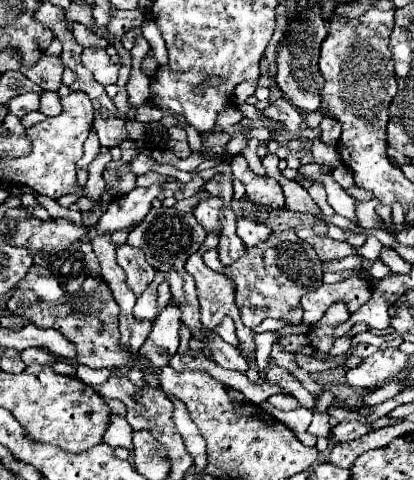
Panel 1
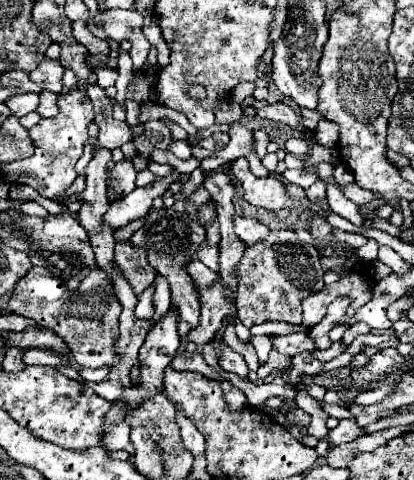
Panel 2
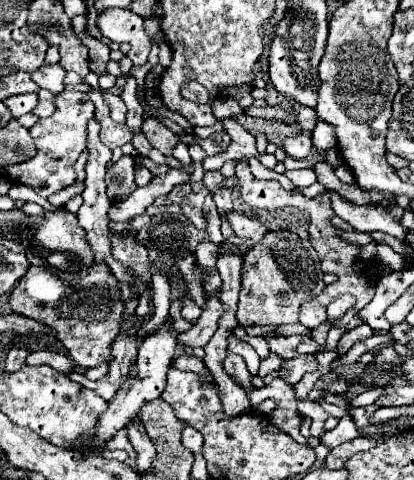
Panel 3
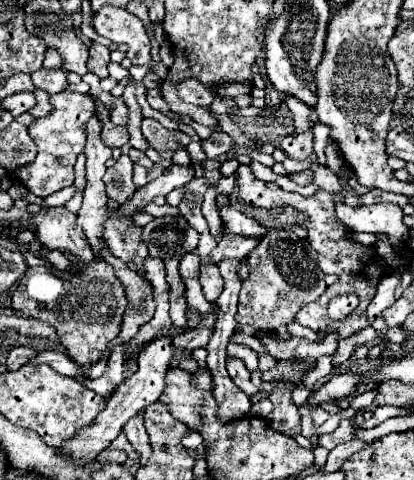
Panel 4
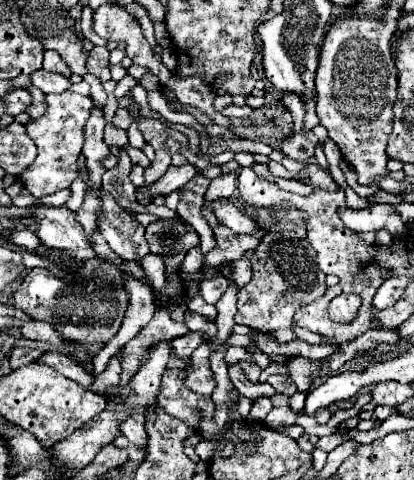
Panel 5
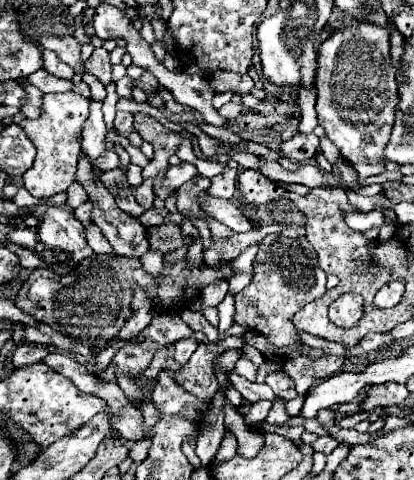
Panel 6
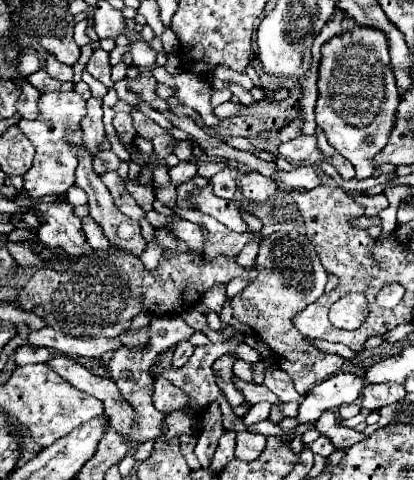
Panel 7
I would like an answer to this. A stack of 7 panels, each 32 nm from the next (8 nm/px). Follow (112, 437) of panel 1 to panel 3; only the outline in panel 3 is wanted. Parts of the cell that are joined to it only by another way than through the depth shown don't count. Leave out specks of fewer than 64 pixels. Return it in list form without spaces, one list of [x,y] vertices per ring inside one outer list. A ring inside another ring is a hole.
[[[126,428],[118,430],[118,434],[116,434],[112,440],[108,440],[106,448],[108,448],[108,450],[126,450],[126,452],[132,452],[134,448],[132,448],[132,444],[130,444],[130,440],[128,440]]]

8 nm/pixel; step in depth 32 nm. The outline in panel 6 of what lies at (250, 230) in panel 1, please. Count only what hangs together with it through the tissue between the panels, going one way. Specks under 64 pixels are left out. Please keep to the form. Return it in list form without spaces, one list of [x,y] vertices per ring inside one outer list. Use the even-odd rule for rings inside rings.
[[[204,192],[200,198],[200,210],[206,212],[208,216],[216,218],[218,222],[226,224],[230,230],[234,232],[248,232],[252,230],[252,224],[246,220],[246,216],[240,212],[240,208],[236,208],[236,204],[232,200],[224,200],[224,198],[214,198],[208,192]]]

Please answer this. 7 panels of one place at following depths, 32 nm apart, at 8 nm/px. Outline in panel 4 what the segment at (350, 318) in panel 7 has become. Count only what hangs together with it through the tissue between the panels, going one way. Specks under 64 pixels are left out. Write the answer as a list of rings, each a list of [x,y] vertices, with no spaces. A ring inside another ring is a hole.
[[[340,294],[328,304],[328,315],[332,320],[339,321],[349,315],[358,306],[356,294]]]

